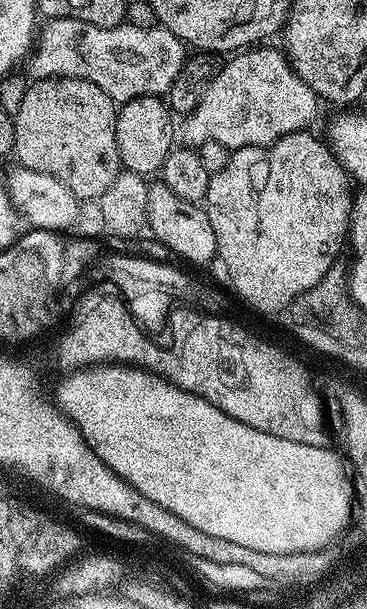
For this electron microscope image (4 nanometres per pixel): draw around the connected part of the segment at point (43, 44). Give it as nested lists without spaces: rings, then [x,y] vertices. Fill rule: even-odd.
[[[74,18],[48,20],[45,25],[45,28],[43,25],[39,29],[38,41],[27,61],[27,75],[33,81],[51,80],[61,76],[94,82],[94,86],[98,86],[98,90],[105,92],[111,100],[116,101],[117,105],[143,96],[163,97],[174,80],[178,78],[186,61],[186,46],[168,28],[159,26],[143,28],[127,22],[120,24],[117,28],[103,28],[90,26],[90,22],[78,22]]]

